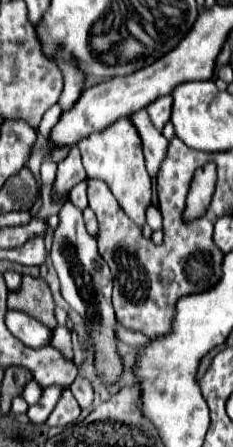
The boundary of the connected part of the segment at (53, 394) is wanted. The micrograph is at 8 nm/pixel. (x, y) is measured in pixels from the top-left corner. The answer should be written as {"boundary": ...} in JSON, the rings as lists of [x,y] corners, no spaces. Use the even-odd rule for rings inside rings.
{"boundary":[[[49,386],[49,388],[45,388],[45,394],[41,396],[41,400],[35,404],[35,406],[29,406],[29,420],[33,422],[33,424],[43,424],[47,418],[49,418],[49,414],[53,412],[53,408],[55,408],[55,404],[57,404],[57,400],[61,398],[61,394],[63,394],[63,386]]]}

